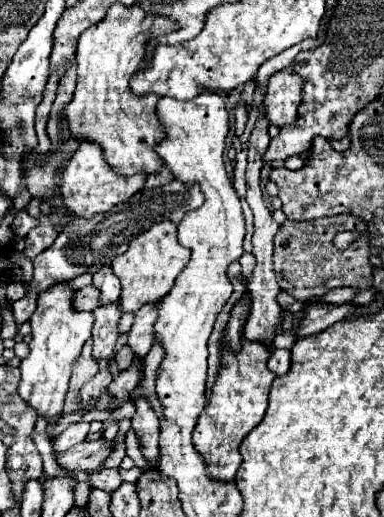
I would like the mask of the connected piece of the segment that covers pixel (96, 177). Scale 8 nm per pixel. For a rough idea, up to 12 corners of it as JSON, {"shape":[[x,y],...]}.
{"shape":[[81,142],[61,176],[77,218],[105,214],[143,190],[117,176],[97,144]]}

